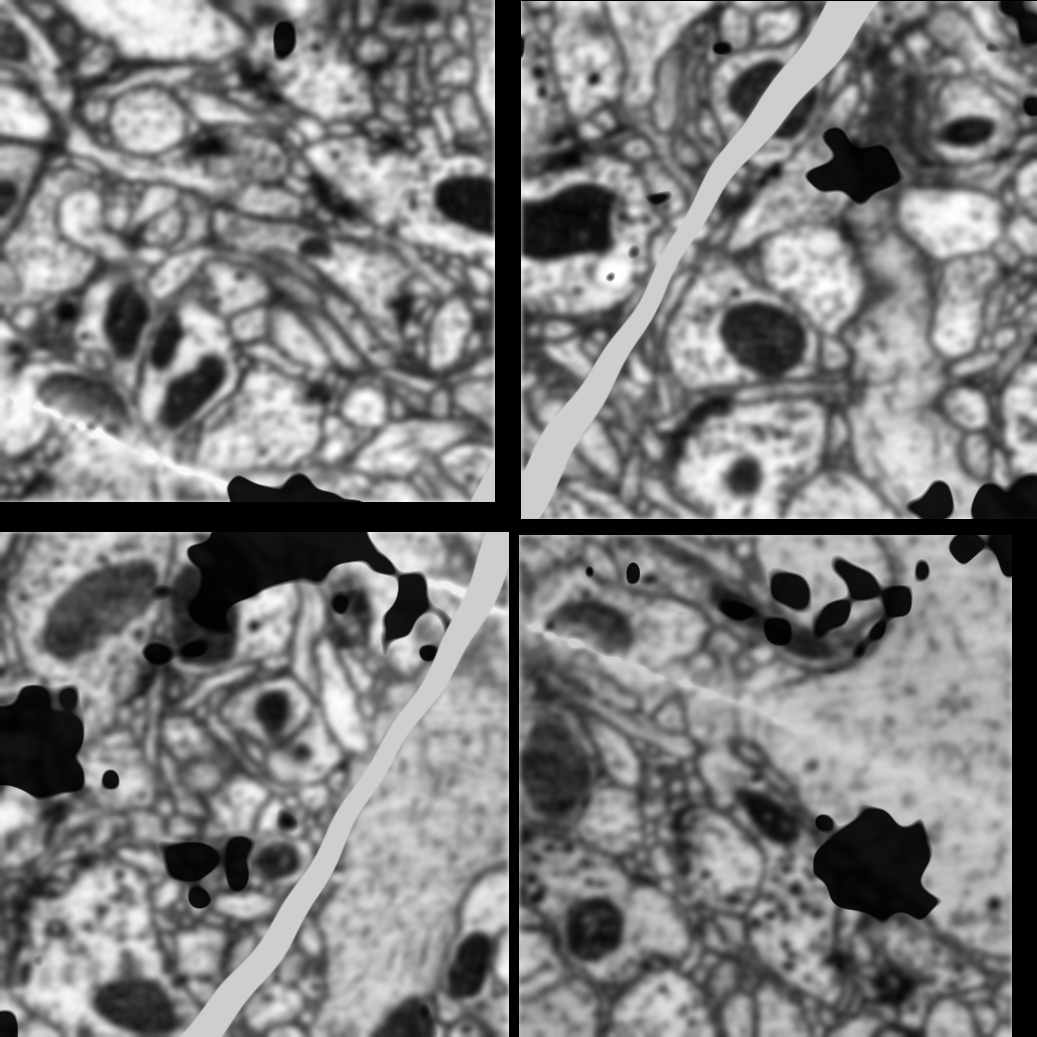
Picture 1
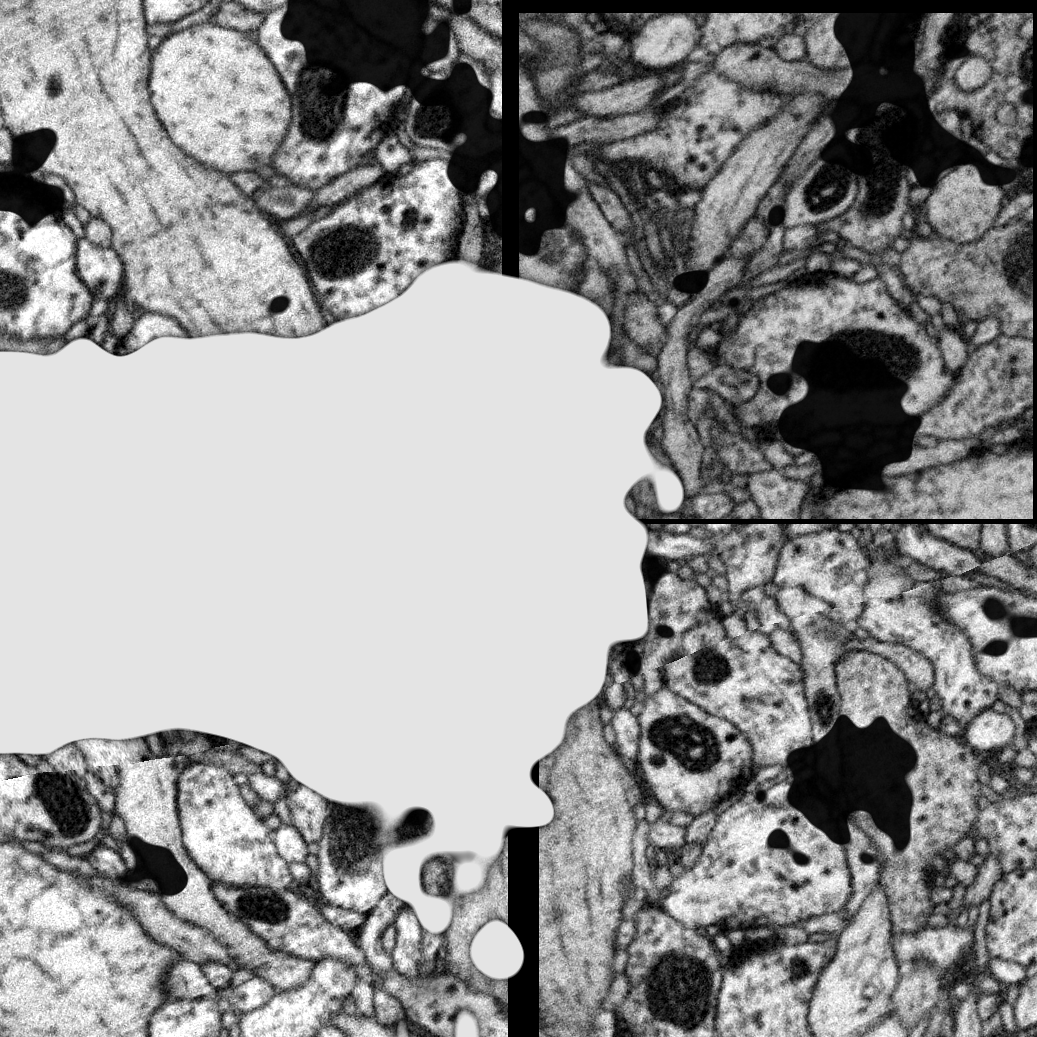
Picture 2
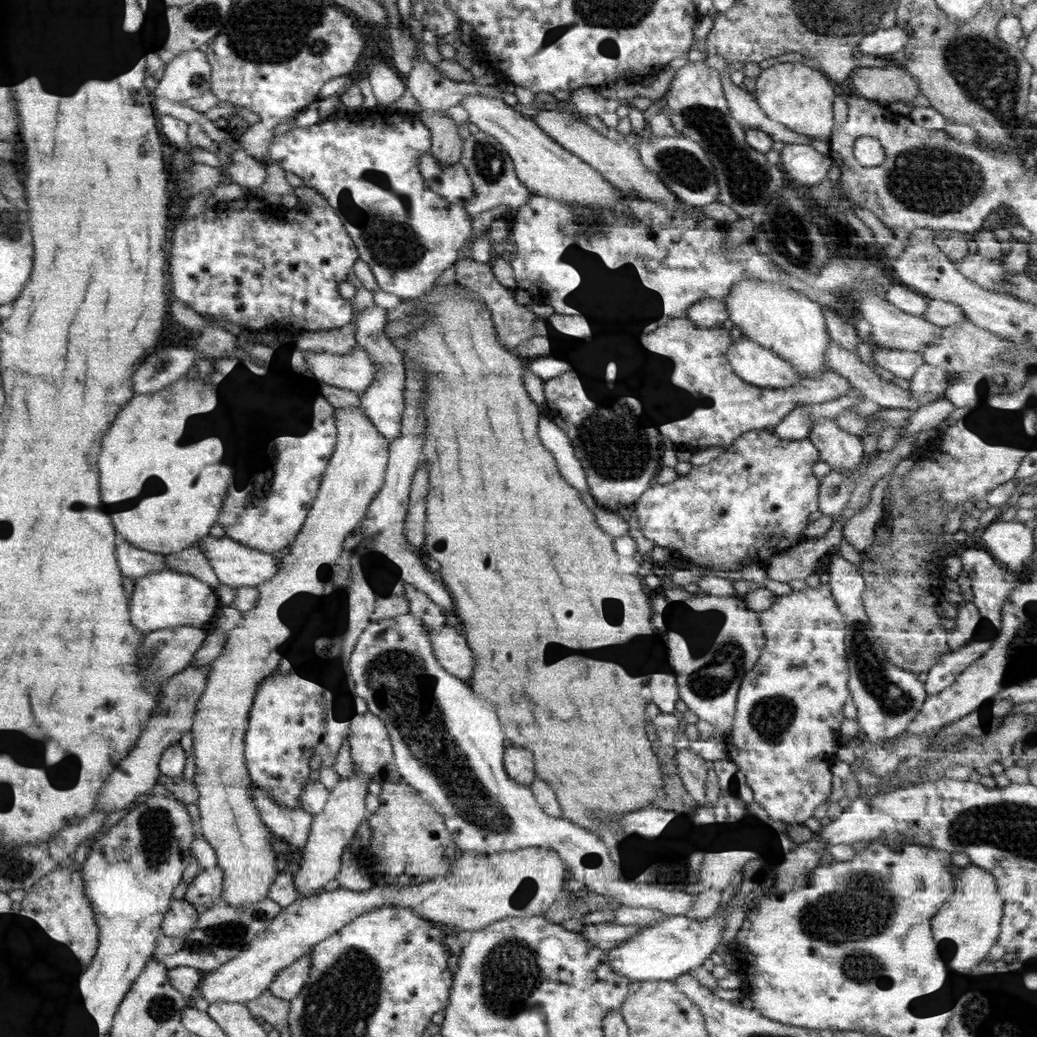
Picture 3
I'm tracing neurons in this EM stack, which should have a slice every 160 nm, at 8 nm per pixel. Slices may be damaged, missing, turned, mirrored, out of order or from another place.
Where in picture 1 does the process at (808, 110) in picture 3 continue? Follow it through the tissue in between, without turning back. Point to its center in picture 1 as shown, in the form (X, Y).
(146, 122)

